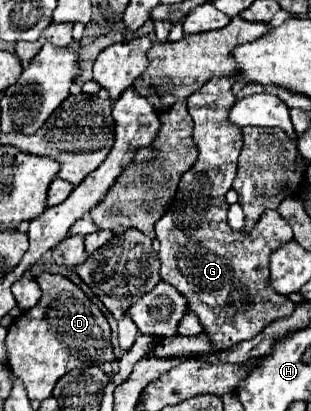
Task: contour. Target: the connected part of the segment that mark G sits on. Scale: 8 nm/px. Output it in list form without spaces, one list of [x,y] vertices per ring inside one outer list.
[[[212,77],[206,85],[202,85],[194,95],[186,99],[188,113],[194,119],[194,143],[200,151],[198,161],[194,167],[182,175],[176,199],[168,213],[156,223],[156,239],[160,241],[158,259],[162,263],[160,277],[162,281],[176,287],[188,303],[188,311],[196,313],[200,325],[204,327],[212,349],[214,351],[226,351],[240,341],[256,337],[266,325],[280,317],[288,317],[294,311],[294,303],[290,299],[284,299],[280,303],[268,301],[270,289],[270,255],[278,247],[284,247],[292,241],[292,229],[278,211],[264,211],[260,221],[254,225],[250,233],[238,233],[226,223],[228,203],[224,201],[224,195],[232,187],[232,181],[236,177],[236,161],[242,149],[242,129],[228,123],[228,111],[236,103],[236,97],[232,95],[232,85],[228,77]]]

